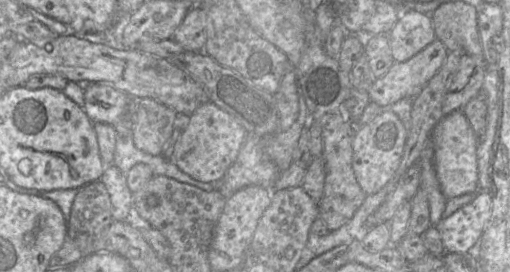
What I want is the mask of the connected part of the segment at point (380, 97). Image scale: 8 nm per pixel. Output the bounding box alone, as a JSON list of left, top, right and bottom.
[367,39,449,109]

